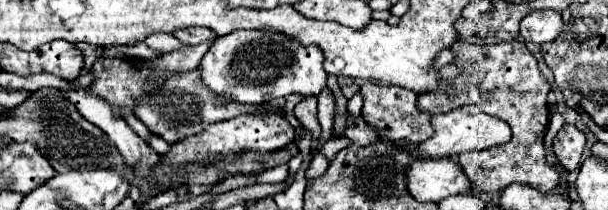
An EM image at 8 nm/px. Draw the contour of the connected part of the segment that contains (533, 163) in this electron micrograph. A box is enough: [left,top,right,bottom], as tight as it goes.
[419,41,559,193]

